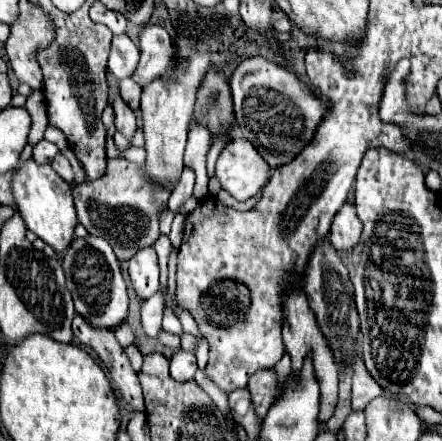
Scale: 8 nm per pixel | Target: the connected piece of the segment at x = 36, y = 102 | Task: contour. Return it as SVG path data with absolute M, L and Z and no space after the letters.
M33 90L27 96L25 102L25 110L31 116L31 128L29 128L29 144L37 144L39 138L43 138L45 128L47 128L47 112L45 112L45 104L43 102L43 94L39 94L39 90Z

